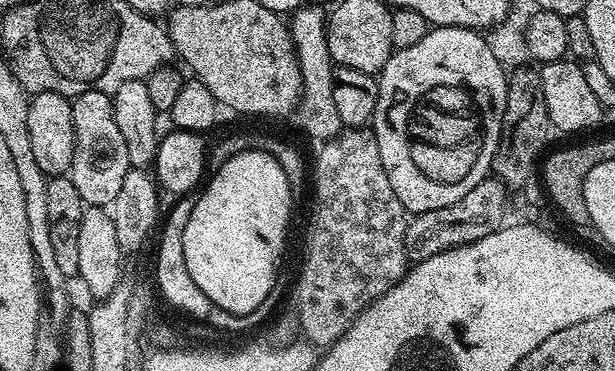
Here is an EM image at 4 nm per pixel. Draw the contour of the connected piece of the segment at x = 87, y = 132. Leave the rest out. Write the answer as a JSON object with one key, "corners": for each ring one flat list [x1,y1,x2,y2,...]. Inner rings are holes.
{"corners":[[88,90,70,100,72,106,72,130,74,131,74,149,69,178,72,186,80,194,83,205,91,208,104,208,119,193,124,176,131,170,128,158,128,146,120,126,116,126,114,102,109,92]]}

